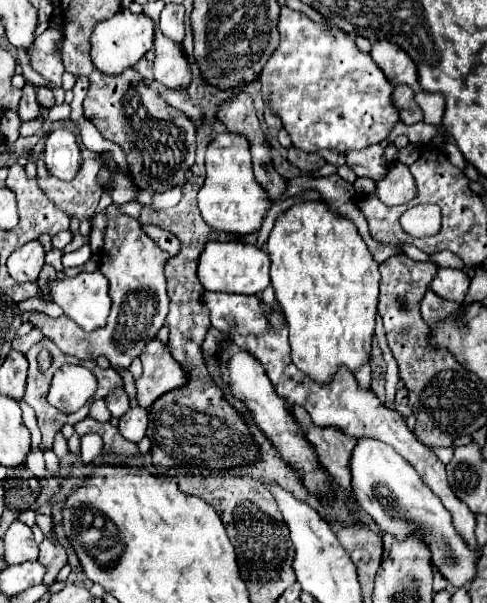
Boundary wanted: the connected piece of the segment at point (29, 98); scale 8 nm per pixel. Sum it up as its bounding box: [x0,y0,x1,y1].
[17,83,39,121]

